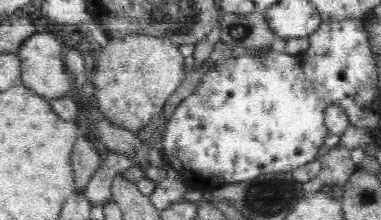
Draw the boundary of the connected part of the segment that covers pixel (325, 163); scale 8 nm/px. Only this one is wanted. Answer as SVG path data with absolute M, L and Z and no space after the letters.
M339 144L321 156L319 159L322 166L317 176L319 180L328 186L343 186L358 169L351 159L351 152L349 148Z

